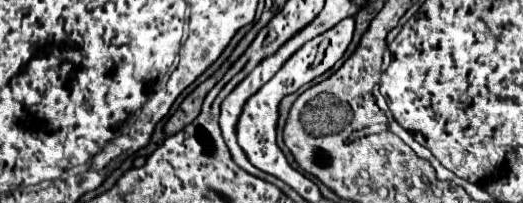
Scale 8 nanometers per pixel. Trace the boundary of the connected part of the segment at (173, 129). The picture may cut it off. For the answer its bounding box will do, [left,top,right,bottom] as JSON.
[163,59,235,135]

